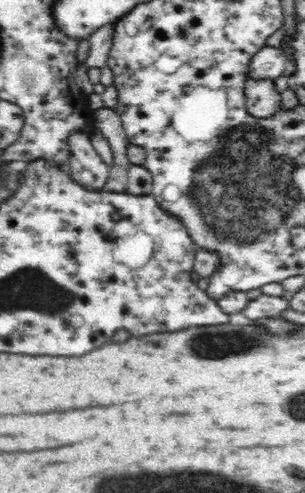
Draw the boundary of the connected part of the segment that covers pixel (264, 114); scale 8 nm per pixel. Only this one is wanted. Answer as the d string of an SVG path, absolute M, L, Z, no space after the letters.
M246 77L244 83L247 112L253 117L268 118L281 107L281 92L275 88L274 79Z

